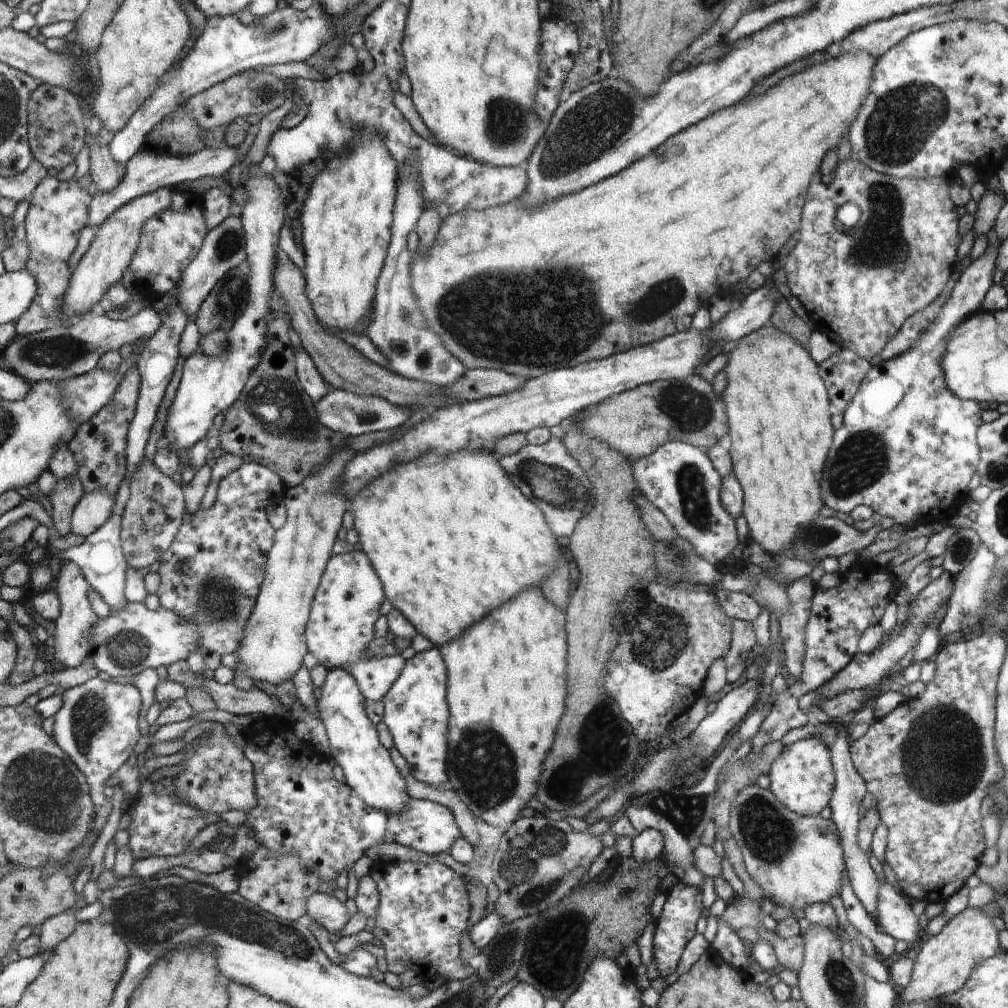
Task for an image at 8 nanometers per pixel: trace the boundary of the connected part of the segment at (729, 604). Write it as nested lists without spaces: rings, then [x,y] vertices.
[[[713,589],[719,599],[722,611],[729,618],[752,623],[762,613],[759,603],[747,593],[717,591]]]

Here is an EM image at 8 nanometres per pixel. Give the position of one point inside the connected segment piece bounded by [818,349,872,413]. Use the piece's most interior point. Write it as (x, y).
(843, 372)

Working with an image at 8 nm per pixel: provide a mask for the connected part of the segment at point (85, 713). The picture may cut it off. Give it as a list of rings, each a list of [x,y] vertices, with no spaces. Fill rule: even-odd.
[[[99,676],[84,685],[68,690],[64,695],[65,706],[55,718],[55,740],[70,756],[73,762],[84,772],[91,787],[91,796],[97,809],[106,804],[106,782],[130,760],[132,752],[141,749],[140,716],[142,716],[142,694],[134,683],[125,680],[112,680],[107,676]]]

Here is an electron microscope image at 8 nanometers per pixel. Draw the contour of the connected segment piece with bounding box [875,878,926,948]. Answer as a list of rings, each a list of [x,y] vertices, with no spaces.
[[[878,880],[875,920],[879,928],[896,941],[904,940],[917,948],[926,935],[918,924],[919,918],[911,910],[911,903],[906,902],[903,894],[898,894],[890,882]]]

